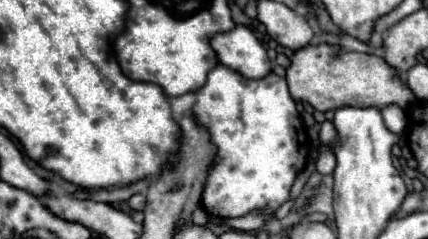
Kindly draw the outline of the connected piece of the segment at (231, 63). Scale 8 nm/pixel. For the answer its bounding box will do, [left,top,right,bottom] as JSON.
[210,26,270,78]

